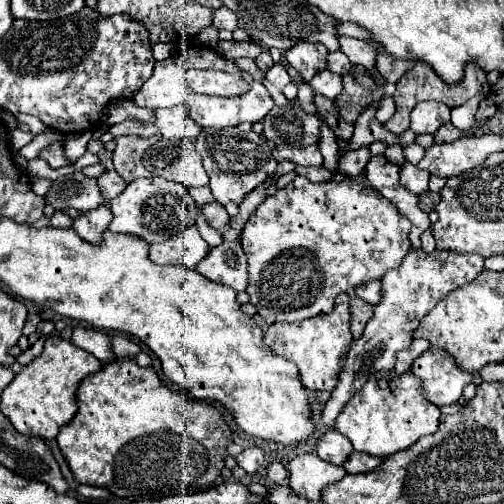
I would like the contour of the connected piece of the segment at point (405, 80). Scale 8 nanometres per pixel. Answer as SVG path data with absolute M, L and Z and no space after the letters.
M421 61L415 63L415 67L413 67L411 71L407 71L407 73L397 81L397 91L393 93L393 101L395 101L395 107L397 107L397 109L395 109L393 119L391 119L389 123L385 123L387 131L391 131L391 133L395 133L395 135L407 131L407 129L409 129L409 113L411 113L413 107L415 107L417 103L421 103L421 101L435 99L435 101L439 101L439 103L449 105L451 109L457 107L457 105L461 105L461 103L465 103L467 99L471 99L471 97L475 97L475 95L481 93L481 85L483 85L485 77L487 77L485 73L479 73L479 69L475 69L475 65L471 65L471 69L467 69L467 77L465 77L459 85L447 85L447 83L443 83L443 81L439 81L439 79L435 77L435 73L433 73L433 69L431 69L429 65L423 65Z

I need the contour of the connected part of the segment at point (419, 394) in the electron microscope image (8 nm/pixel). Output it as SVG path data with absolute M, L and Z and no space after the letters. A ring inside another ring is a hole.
M377 371L367 379L363 389L345 405L343 413L337 417L335 429L351 441L355 451L375 457L389 457L397 451L409 449L419 437L435 433L439 425L439 415L439 407L425 399L421 381L415 375Z

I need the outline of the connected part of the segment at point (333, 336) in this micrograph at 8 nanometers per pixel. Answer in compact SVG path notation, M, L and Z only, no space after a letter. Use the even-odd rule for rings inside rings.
M343 293L335 299L335 309L329 315L311 317L299 323L273 323L265 331L265 345L277 355L293 361L299 367L301 383L309 391L333 391L339 381L343 359L351 347L353 335L349 331L349 295Z

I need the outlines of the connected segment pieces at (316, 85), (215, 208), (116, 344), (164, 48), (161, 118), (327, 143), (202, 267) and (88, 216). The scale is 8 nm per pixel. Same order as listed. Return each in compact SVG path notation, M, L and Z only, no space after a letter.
M327 69L319 71L311 81L309 81L311 89L323 97L329 97L329 99L335 99L339 95L339 89L343 87L343 79Z
M219 203L203 205L203 207L201 207L201 213L207 217L209 225L211 225L213 229L217 229L217 231L223 231L223 229L229 225L229 215L227 215L225 207L219 205Z
M121 335L111 337L111 349L119 359L133 359L141 351L137 343L133 343L133 341L129 341L127 337L121 337Z
M155 43L155 45L153 45L153 57L155 57L155 61L167 59L167 57L171 57L173 53L175 53L175 49L173 49L171 43Z
M185 105L157 109L155 115L157 115L155 125L159 127L159 133L165 139L191 139L191 141L195 141L201 131L201 127L195 125L191 115L187 113Z
M323 125L323 139L319 141L319 149L321 149L321 155L325 159L323 167L331 173L337 171L337 165L339 165L339 145L335 141L335 135L327 129L327 125Z
M223 241L213 247L197 265L197 271L215 283L233 287L235 291L247 289L247 257L239 243Z
M99 205L97 209L91 209L83 213L79 219L75 219L73 229L83 241L97 245L103 241L103 233L107 231L111 221L113 221L113 213L109 211L109 207Z

